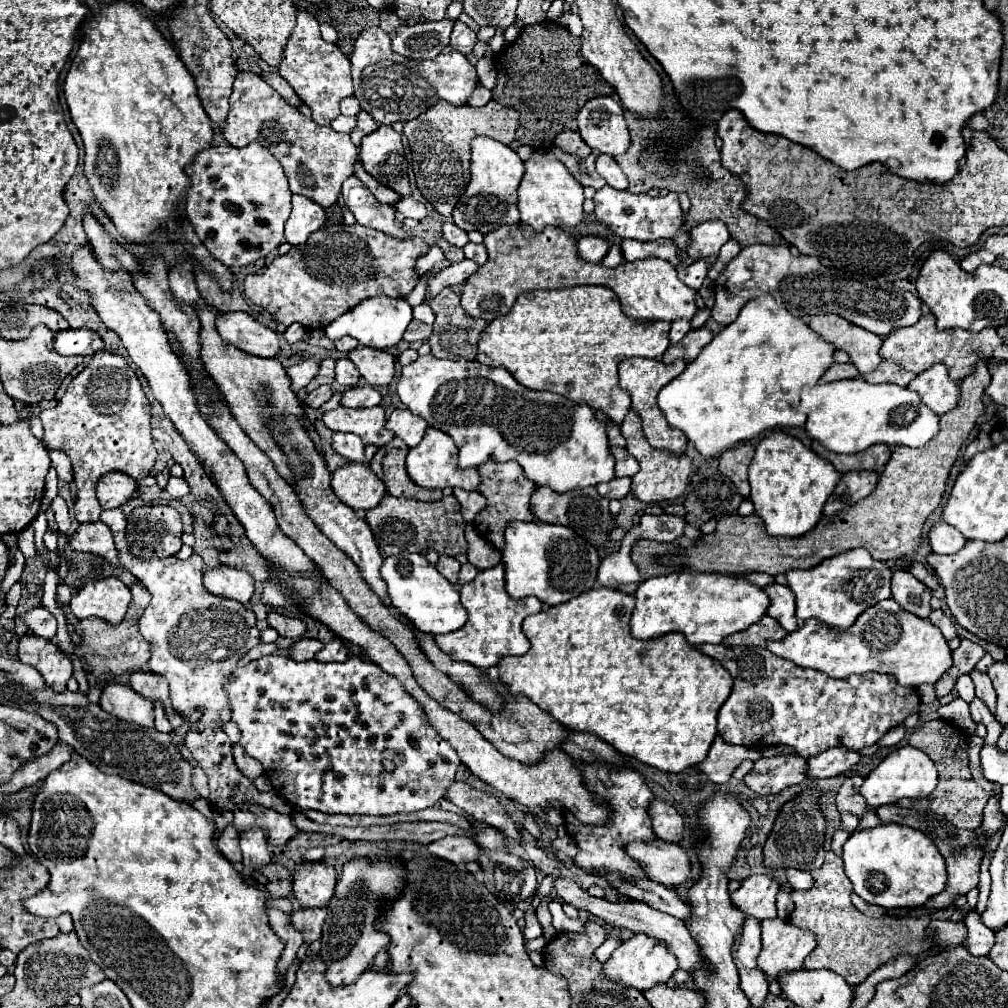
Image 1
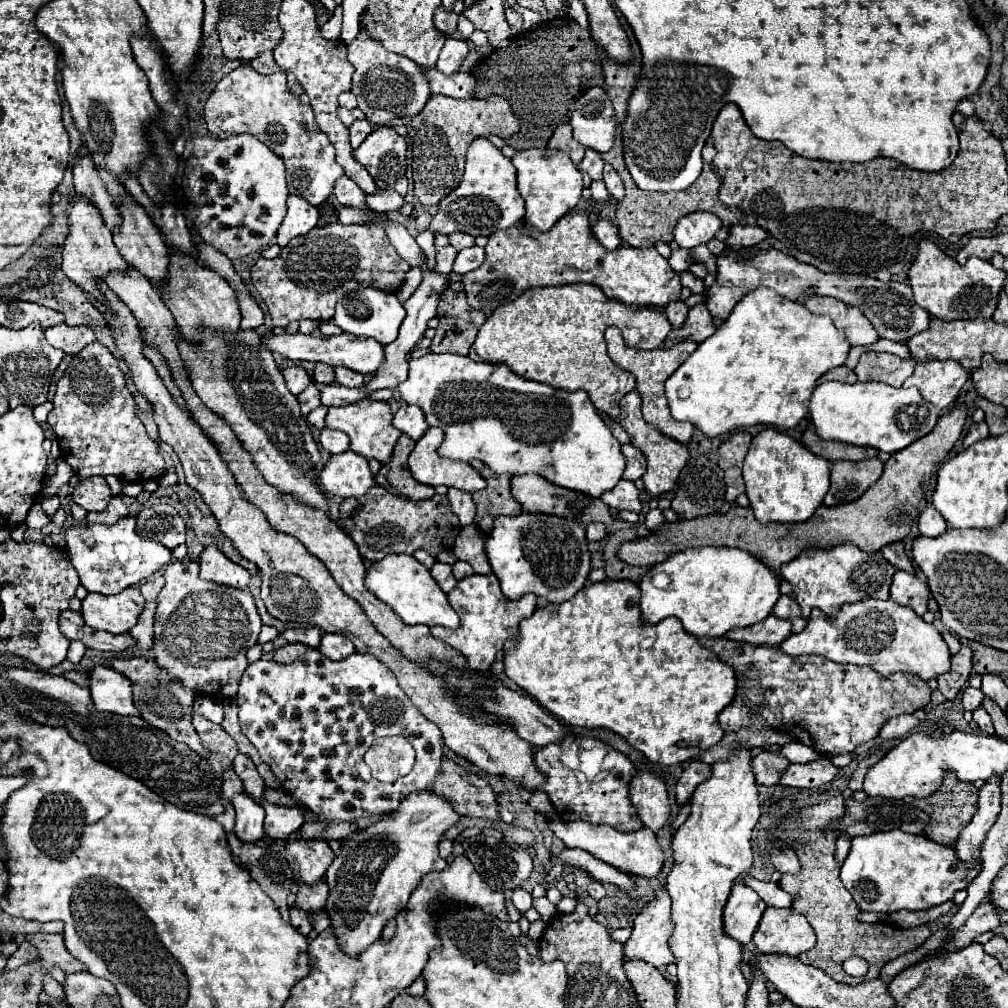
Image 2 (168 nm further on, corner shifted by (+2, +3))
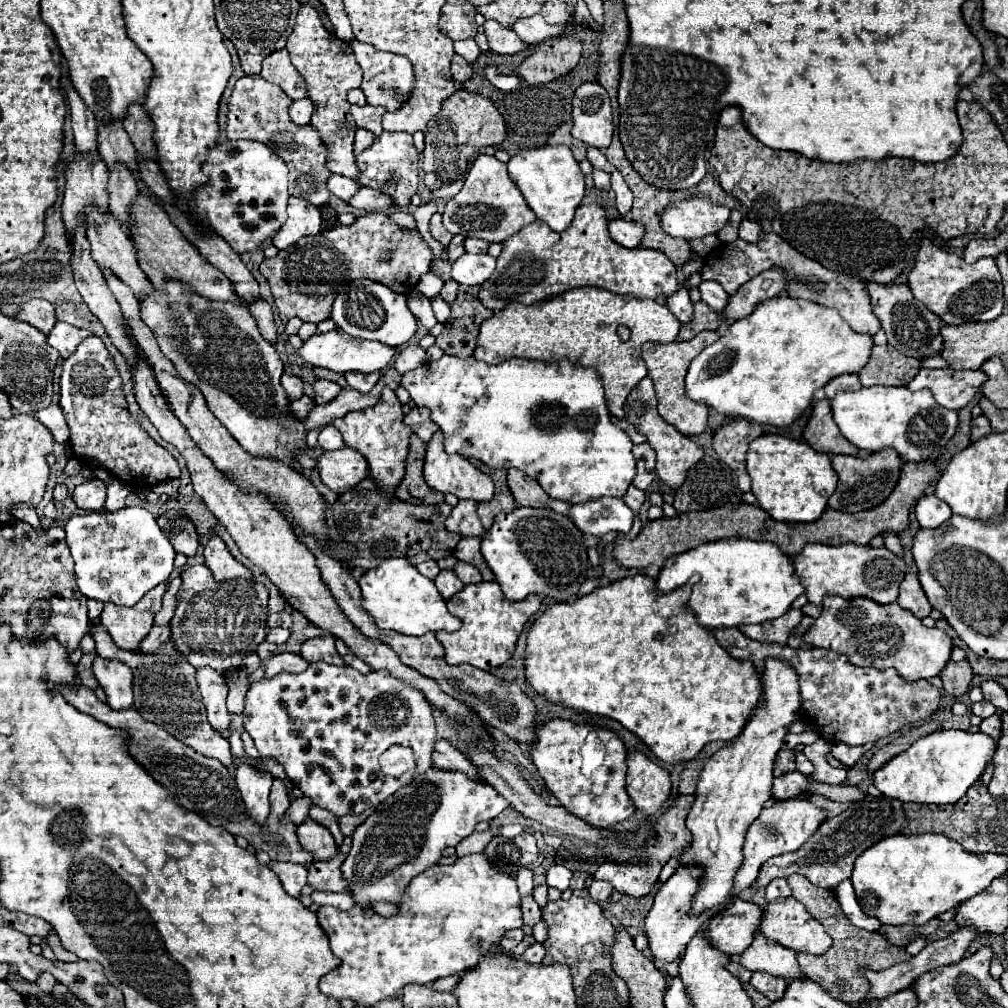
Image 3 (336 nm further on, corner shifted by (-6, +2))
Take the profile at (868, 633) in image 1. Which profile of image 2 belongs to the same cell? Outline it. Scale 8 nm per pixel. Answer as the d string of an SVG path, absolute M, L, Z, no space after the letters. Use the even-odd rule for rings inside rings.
M867 599L843 605L835 617L823 615L815 609L807 619L807 627L801 633L791 633L779 649L793 657L805 653L821 655L835 663L869 665L883 677L893 673L909 673L929 681L941 673L947 673L951 667L949 647L941 633L931 623L925 623L919 615L915 615L911 607L897 605L891 599Z

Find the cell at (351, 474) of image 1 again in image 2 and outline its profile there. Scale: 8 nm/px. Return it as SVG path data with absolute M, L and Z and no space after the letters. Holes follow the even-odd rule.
M345 451L329 459L329 463L321 471L319 483L325 489L325 493L333 497L359 499L375 485L375 479L363 455Z

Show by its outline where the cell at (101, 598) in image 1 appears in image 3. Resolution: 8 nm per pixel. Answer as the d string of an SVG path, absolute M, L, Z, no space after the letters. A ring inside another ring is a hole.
M169 584L153 588L139 604L125 608L107 602L99 622L109 630L113 642L127 652L139 652L139 644L149 634L153 626L153 616L161 610L161 598L167 592Z

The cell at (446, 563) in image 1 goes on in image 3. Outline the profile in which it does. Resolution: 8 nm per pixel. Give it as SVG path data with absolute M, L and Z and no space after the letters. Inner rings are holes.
M441 570L439 576L435 578L435 584L439 588L439 594L443 596L443 600L449 600L453 594L457 594L465 584L455 576L453 570Z

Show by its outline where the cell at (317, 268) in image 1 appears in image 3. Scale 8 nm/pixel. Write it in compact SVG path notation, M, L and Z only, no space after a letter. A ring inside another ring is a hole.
M375 212L375 214L357 216L355 222L349 224L349 226L337 226L337 228L333 228L329 232L321 232L317 236L301 238L291 248L279 250L277 256L265 258L261 262L261 274L267 278L267 282L271 286L271 292L273 292L273 298L275 298L275 304L279 308L279 316L281 316L283 324L287 324L287 320L293 318L293 316L301 318L303 322L319 324L319 322L329 318L331 304L333 304L335 296L339 294L341 286L349 284L351 280L355 280L355 278L369 278L373 282L389 286L393 292L407 294L407 292L411 292L415 288L419 276L429 272L431 258L433 258L433 252L425 244L425 240L421 238L417 228L411 228L411 230L409 228L401 228L399 224L389 220L385 214L377 214ZM381 252L387 252L391 256L391 260L381 260L379 258Z

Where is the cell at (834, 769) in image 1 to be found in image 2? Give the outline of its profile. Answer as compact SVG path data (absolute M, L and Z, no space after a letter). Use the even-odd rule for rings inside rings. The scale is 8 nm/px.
M821 757L811 763L789 765L781 777L781 785L799 787L799 789L813 789L813 787L829 783L837 775L837 771L839 771L839 767L835 767L829 757Z

